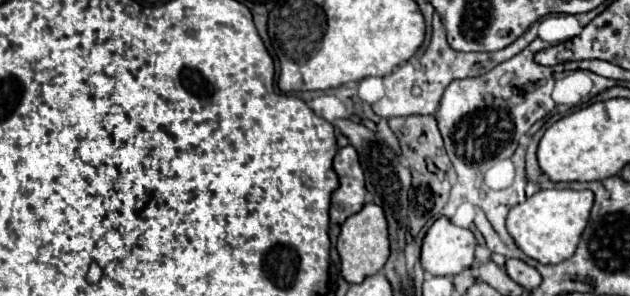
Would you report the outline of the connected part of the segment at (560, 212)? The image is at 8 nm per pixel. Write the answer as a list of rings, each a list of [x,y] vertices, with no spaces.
[[[538,190],[510,210],[506,228],[526,256],[540,264],[560,264],[576,252],[580,234],[588,224],[592,202],[594,194],[590,190]]]

